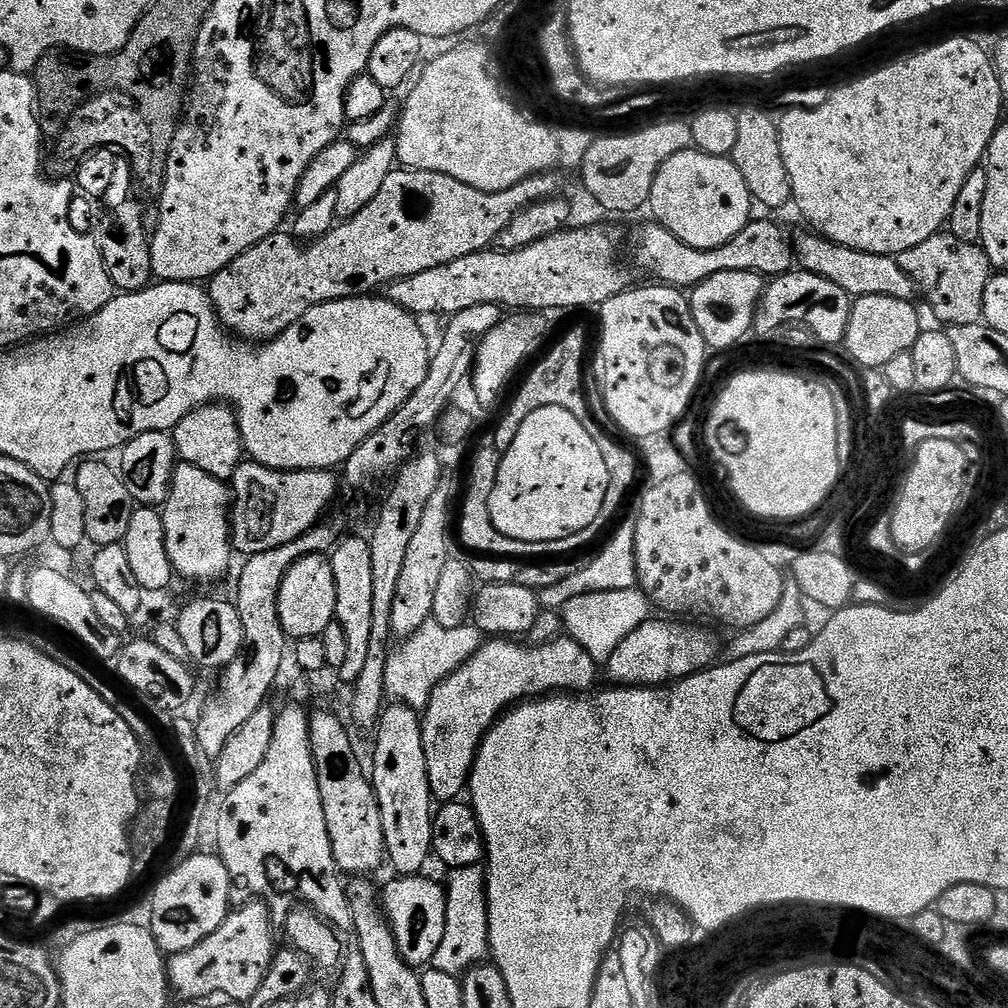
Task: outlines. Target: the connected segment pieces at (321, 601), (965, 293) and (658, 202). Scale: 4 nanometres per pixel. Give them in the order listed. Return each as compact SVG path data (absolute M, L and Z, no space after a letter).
M323 555L304 556L286 574L286 578L280 587L278 594L278 618L284 627L285 637L293 641L305 640L311 636L320 638L332 621L336 619L336 587L334 586L334 574L332 565Z
M950 234L926 238L922 246L906 250L898 257L901 269L915 284L915 291L928 303L928 308L944 326L966 326L982 320L982 294L986 282L994 275L988 256L979 243L967 244Z
M695 150L674 154L661 166L652 183L647 207L656 215L655 223L698 250L714 250L730 242L754 216L752 195L736 163L727 156L710 156Z

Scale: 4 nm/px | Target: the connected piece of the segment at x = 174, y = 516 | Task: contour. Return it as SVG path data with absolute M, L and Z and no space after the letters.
M180 462L172 473L172 488L162 508L166 526L166 554L172 563L173 573L188 580L216 580L228 568L234 557L230 539L230 488L225 481L216 480L210 474L194 466Z

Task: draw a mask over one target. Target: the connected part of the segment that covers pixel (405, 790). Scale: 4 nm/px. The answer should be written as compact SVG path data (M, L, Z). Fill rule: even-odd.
M403 703L387 705L377 721L370 779L379 802L385 855L399 877L419 875L432 849L434 797L429 790L419 713Z

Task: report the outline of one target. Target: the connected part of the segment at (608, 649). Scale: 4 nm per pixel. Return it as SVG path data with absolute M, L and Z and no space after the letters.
M639 587L627 588L621 592L599 592L598 594L582 595L571 599L564 604L562 617L564 616L564 628L567 635L590 658L597 662L607 662L611 656L615 656L619 646L628 636L634 634L649 619L650 601Z

